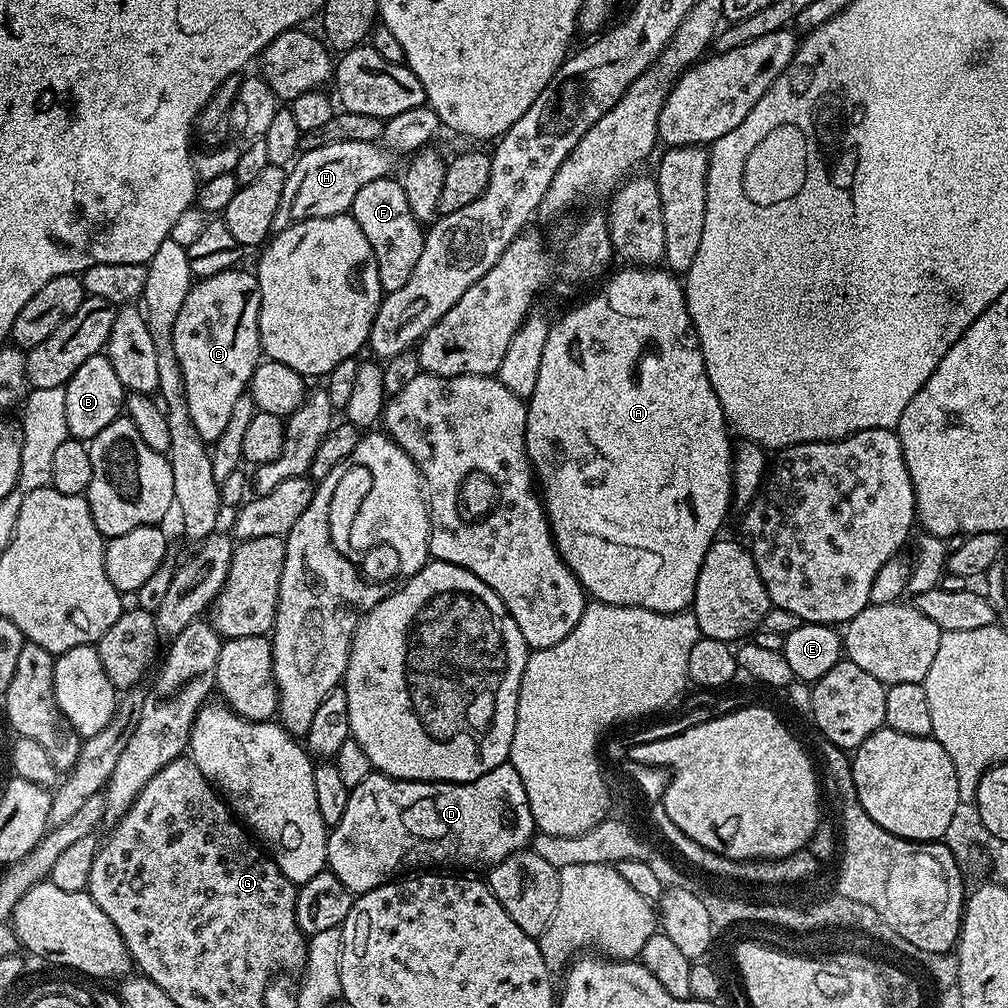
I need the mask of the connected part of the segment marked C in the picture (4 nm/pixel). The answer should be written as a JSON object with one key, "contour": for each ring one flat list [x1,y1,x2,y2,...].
{"contour":[[239,267,228,268,213,276,197,279,182,303,181,312,174,322,174,351,181,364,182,380,185,383,186,402,189,403,190,418,205,442,222,438,226,421,234,411,234,402,245,395,251,385,256,365,262,359,258,314,260,313,260,287,255,271,240,272]]}

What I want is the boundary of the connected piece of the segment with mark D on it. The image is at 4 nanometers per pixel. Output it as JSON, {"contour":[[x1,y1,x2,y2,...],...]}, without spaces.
{"contour":[[512,763,494,766,494,770,482,774,482,778,465,784,399,780,372,770,358,786,350,789,341,820,331,825,326,868,335,874,342,886,346,886,346,890,359,894,389,883,409,870,428,870,440,866,436,864,457,864,460,870,468,870,471,864,481,864,484,870,491,869,492,865,502,862,510,854,527,849,536,831,526,790]]}

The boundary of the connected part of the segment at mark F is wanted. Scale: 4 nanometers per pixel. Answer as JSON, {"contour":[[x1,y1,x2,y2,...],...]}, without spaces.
{"contour":[[392,179,375,180,362,186,350,209,358,226,362,226,362,234,366,234,366,242,370,242,370,250,374,250,380,287,385,293,402,290,402,286,406,286,410,273,422,255,425,234,420,221,414,218,414,210,410,210,410,202,406,202,403,183]]}

